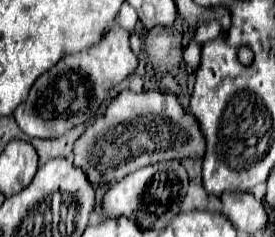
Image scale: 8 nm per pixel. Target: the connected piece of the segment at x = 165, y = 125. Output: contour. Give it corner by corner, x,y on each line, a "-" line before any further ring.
121,91
105,115
99,117
75,143
75,165
85,169
93,185
119,181
129,173
169,159
199,159
205,155
205,135
197,117
185,113
177,97
159,91

